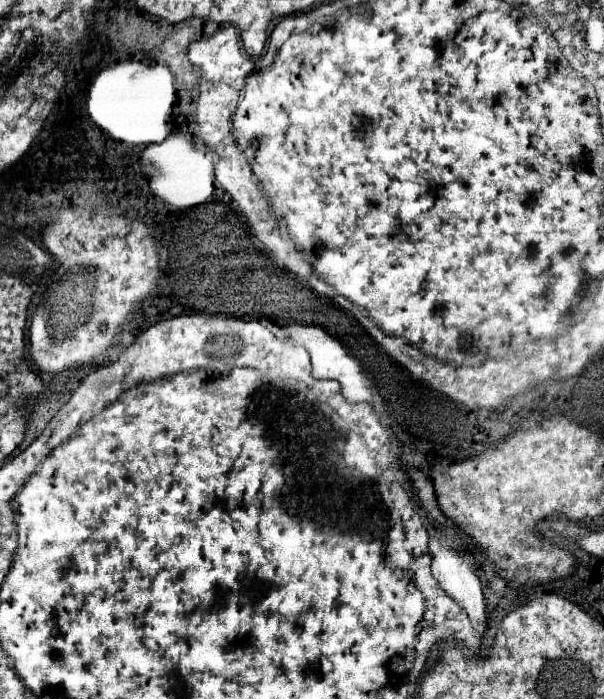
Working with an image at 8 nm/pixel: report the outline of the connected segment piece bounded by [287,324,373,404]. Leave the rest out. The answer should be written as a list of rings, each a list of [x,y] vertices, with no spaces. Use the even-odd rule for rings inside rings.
[[[293,324],[293,326],[287,326],[287,334],[289,338],[295,342],[295,340],[301,340],[301,344],[307,348],[309,356],[311,356],[311,364],[313,364],[313,376],[315,378],[331,378],[331,380],[337,380],[341,384],[341,394],[349,400],[349,402],[367,402],[367,404],[373,404],[373,390],[371,390],[371,384],[369,380],[365,378],[357,358],[353,358],[343,346],[339,340],[335,340],[331,334],[327,334],[321,326],[307,326],[307,324]]]

